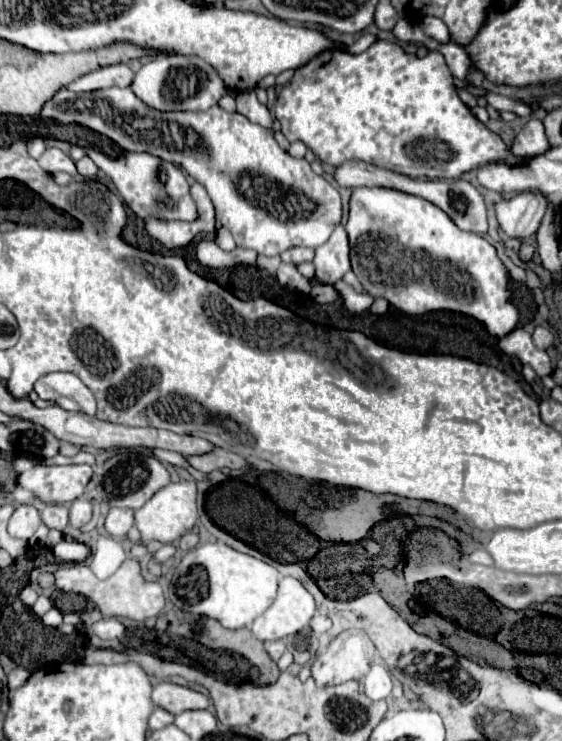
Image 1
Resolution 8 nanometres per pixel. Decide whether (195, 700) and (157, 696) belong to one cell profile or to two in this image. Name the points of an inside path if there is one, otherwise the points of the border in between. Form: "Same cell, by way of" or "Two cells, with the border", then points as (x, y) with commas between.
Same cell, by way of (176, 695)

